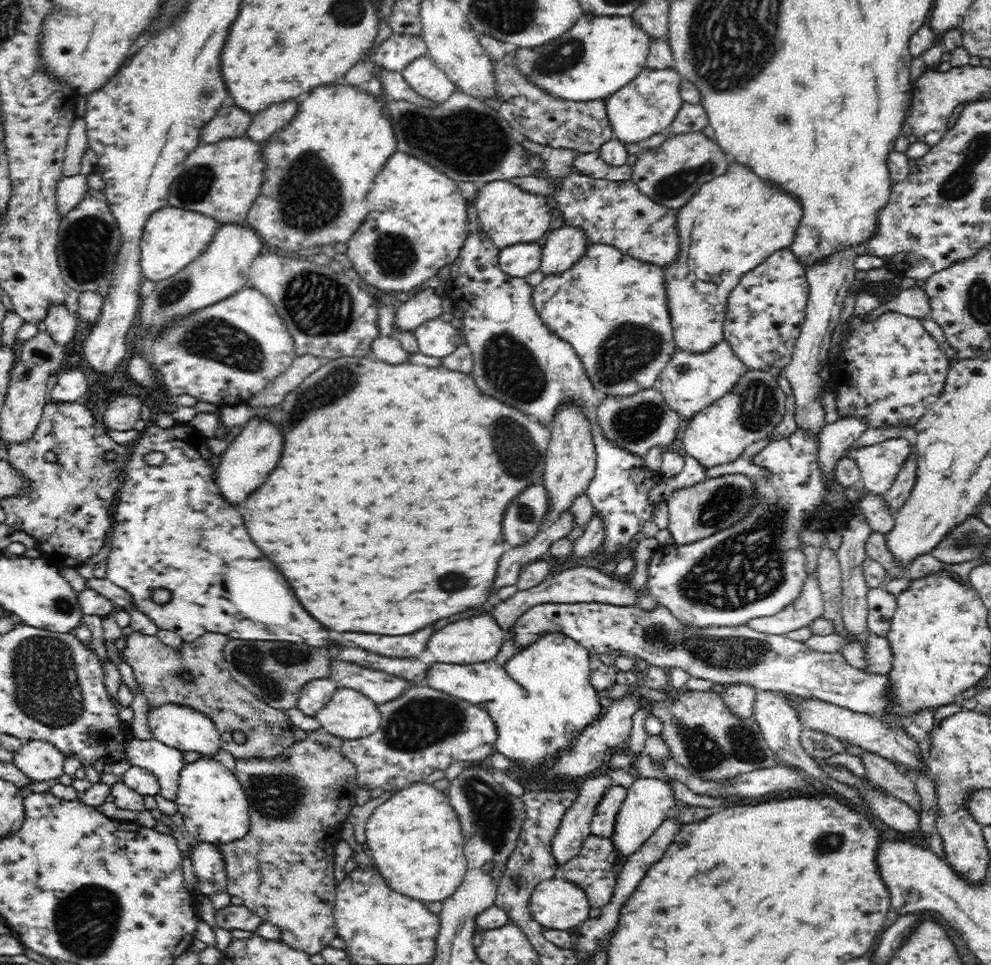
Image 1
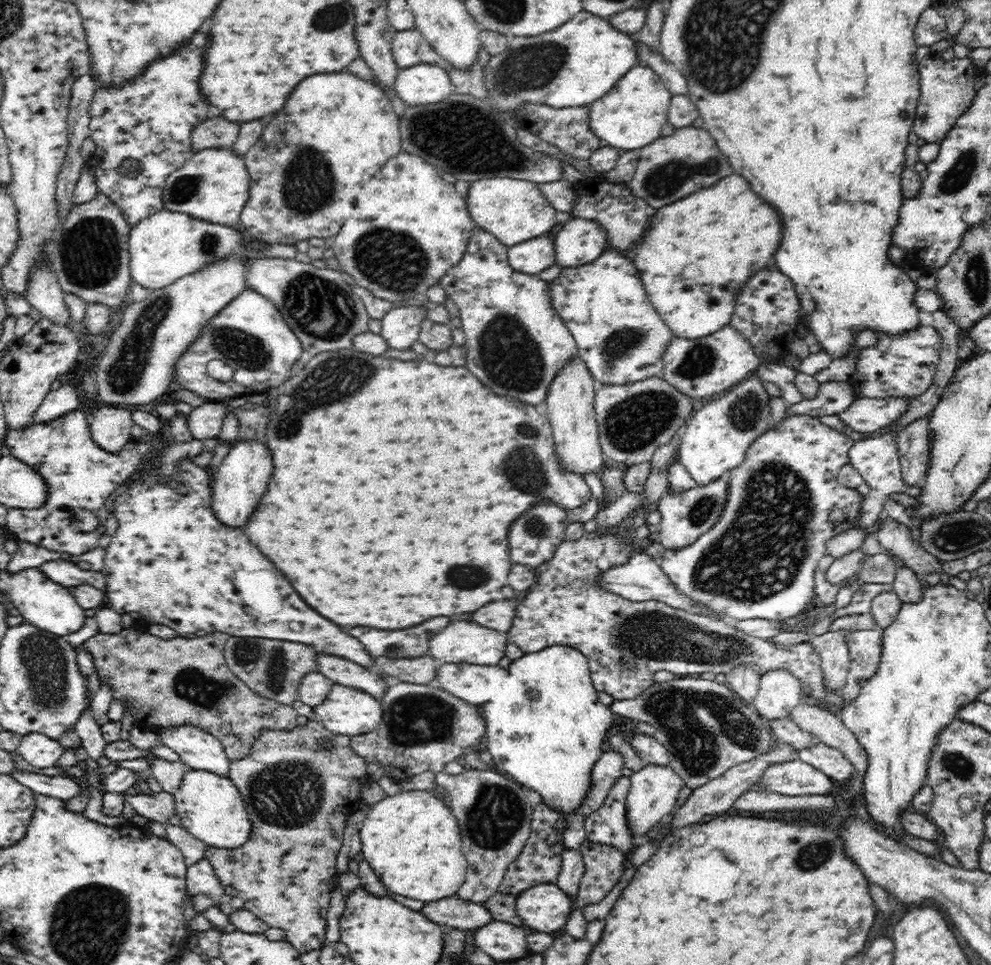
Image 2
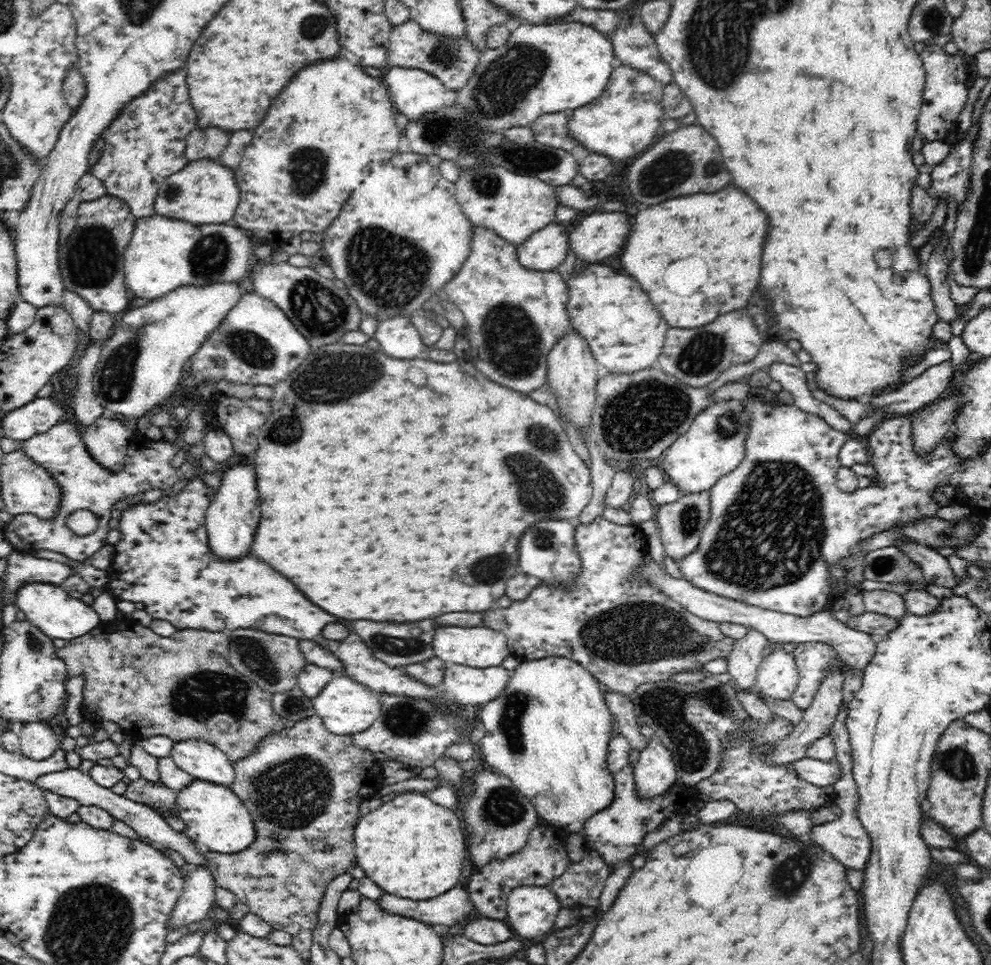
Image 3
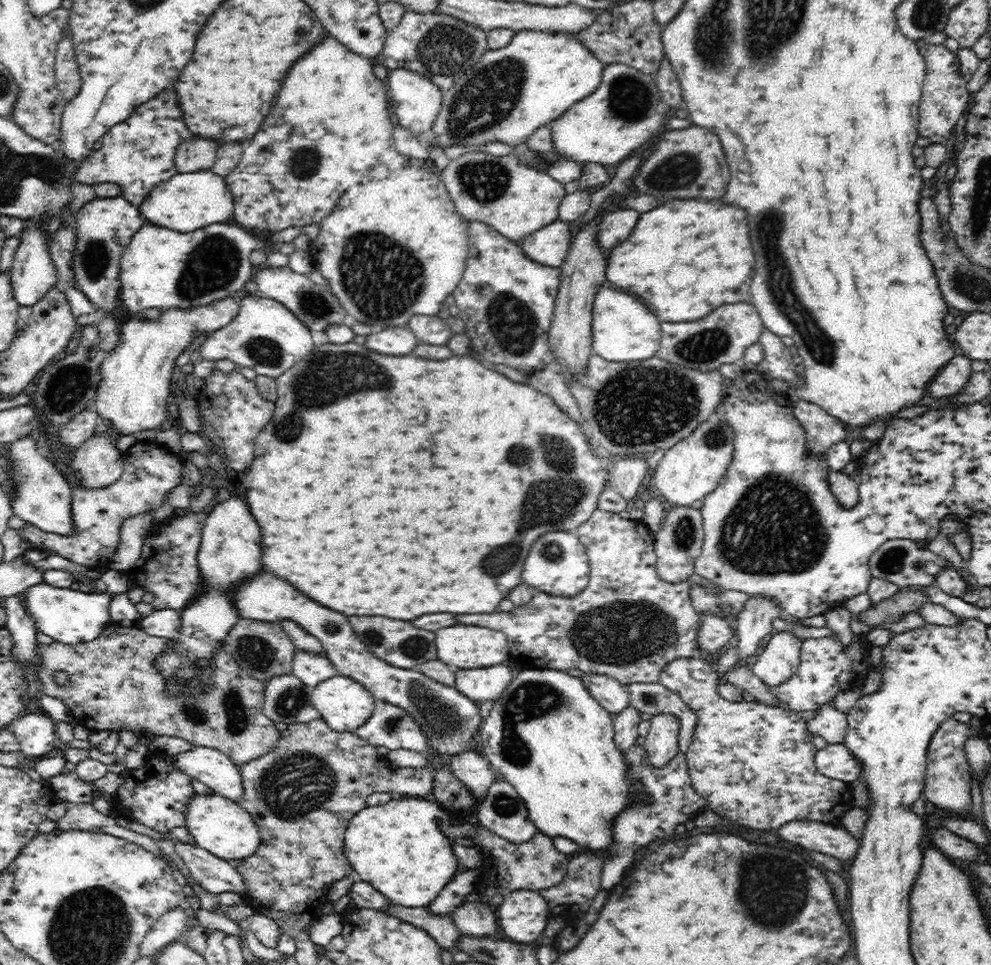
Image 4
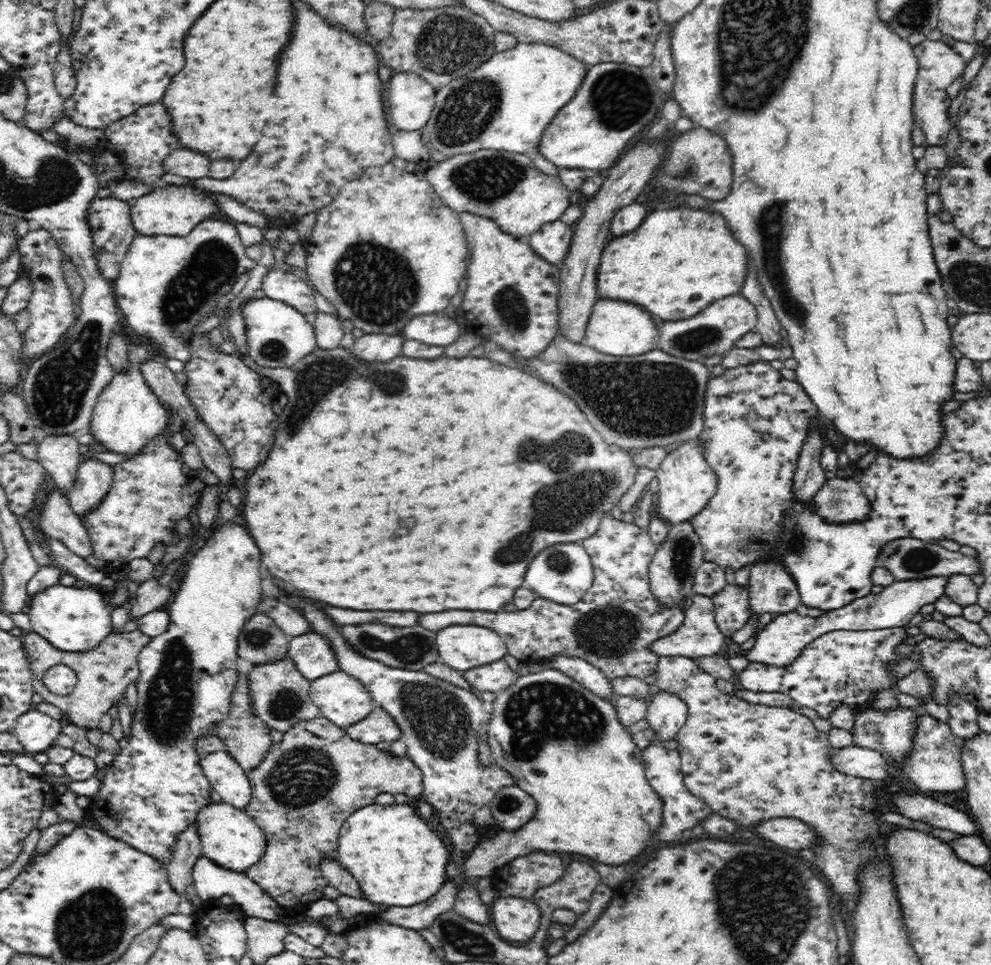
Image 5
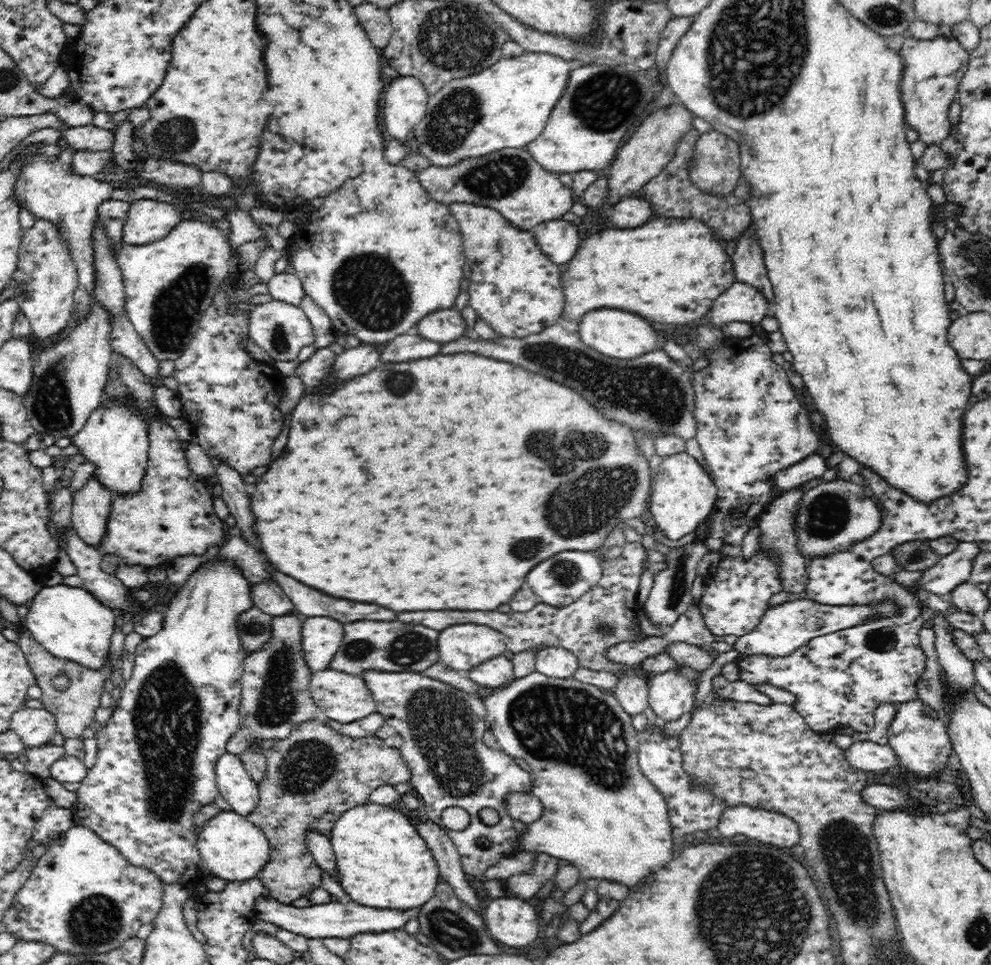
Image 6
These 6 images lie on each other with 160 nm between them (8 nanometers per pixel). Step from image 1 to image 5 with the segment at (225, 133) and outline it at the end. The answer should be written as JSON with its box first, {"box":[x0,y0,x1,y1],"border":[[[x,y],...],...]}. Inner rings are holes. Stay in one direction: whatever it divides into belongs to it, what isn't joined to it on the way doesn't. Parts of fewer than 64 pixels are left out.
{"box":[163,146,210,179],"border":[[[180,146],[168,155],[163,165],[167,174],[194,179],[207,177],[210,163],[204,152]]]}

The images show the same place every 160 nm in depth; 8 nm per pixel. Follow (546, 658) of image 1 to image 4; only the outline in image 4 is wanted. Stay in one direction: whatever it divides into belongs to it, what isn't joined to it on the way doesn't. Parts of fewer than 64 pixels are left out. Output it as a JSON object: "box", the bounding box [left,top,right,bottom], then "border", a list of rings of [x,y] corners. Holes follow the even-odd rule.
{"box":[479,668,641,850],"border":[[[546,668],[520,670],[492,705],[490,716],[479,728],[482,752],[524,799],[530,820],[537,830],[550,837],[570,838],[580,847],[592,850],[609,848],[612,818],[632,802],[632,790],[641,786],[639,782],[634,788],[627,784],[628,765],[622,751],[614,745],[611,714],[590,694],[582,679],[566,671]]]}

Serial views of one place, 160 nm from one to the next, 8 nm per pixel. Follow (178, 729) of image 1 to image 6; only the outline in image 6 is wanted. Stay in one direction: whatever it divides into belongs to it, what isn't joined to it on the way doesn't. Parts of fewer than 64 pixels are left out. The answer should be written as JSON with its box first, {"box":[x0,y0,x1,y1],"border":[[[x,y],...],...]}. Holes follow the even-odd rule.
{"box":[214,752,259,816],"border":[[[224,752],[214,764],[217,788],[224,800],[232,806],[232,811],[246,816],[259,802],[258,783],[249,775],[240,757]]]}

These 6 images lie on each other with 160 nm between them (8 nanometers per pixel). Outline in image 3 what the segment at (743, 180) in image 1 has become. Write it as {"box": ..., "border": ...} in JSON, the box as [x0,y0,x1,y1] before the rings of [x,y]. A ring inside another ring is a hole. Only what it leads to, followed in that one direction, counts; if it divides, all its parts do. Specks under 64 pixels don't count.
{"box":[620,186,766,329],"border":[[[734,186],[716,194],[674,198],[650,208],[640,206],[620,258],[622,270],[640,282],[669,328],[695,329],[747,306],[759,284],[766,234],[764,212]]]}

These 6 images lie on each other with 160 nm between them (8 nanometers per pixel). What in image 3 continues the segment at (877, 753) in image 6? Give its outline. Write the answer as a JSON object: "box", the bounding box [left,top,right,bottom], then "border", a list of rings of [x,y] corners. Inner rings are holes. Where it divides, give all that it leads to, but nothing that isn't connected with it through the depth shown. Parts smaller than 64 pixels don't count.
{"box":[790,756,841,787],"border":[[[805,756],[790,763],[790,767],[799,780],[818,787],[833,786],[841,776],[836,759],[822,762]]]}

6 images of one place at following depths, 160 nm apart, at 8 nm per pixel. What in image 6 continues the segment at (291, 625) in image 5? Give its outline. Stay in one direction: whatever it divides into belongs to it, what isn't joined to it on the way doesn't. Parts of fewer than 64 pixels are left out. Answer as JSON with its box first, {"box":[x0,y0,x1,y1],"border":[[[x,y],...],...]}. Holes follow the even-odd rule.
{"box":[251,581,300,617],"border":[[[276,581],[254,583],[251,586],[251,595],[255,606],[271,617],[300,616],[295,610],[294,603],[286,596]]]}

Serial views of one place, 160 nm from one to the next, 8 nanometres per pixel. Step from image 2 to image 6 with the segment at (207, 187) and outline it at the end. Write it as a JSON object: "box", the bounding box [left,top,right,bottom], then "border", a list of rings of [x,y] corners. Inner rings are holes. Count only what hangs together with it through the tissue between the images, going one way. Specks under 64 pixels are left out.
{"box":[124,198,183,243],"border":[[[142,198],[132,202],[124,226],[124,243],[157,242],[183,222],[182,211],[166,201]]]}

